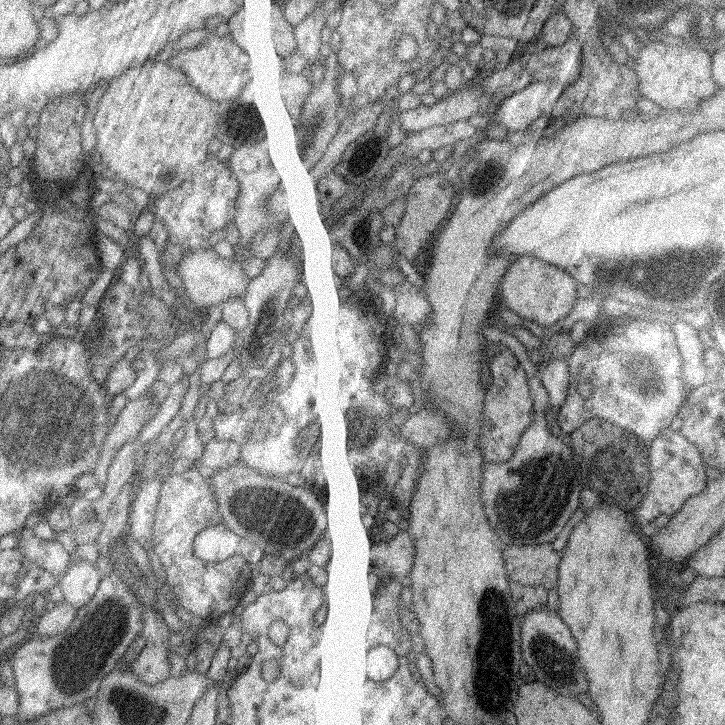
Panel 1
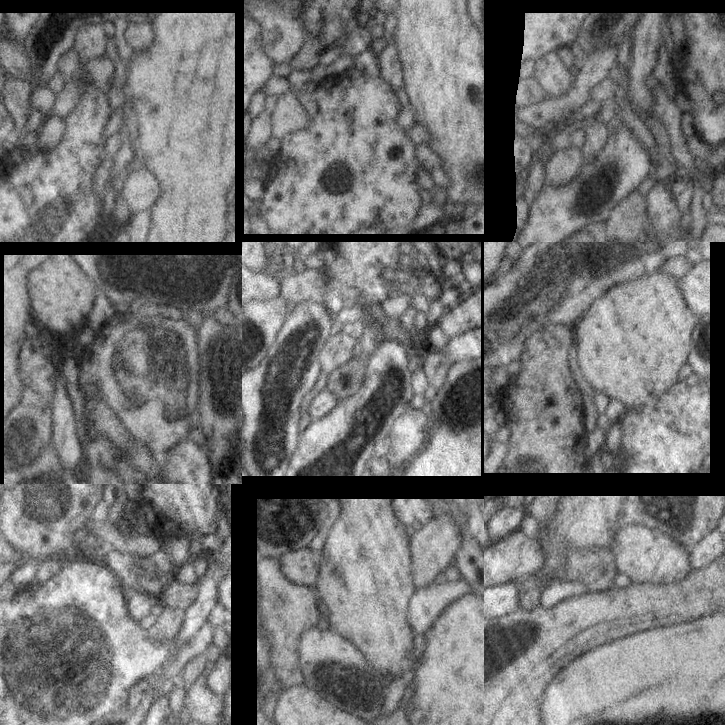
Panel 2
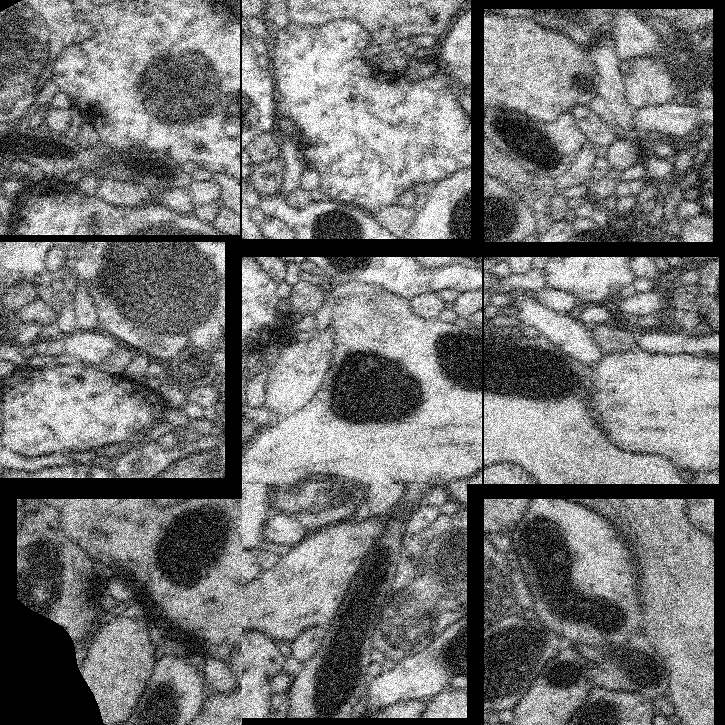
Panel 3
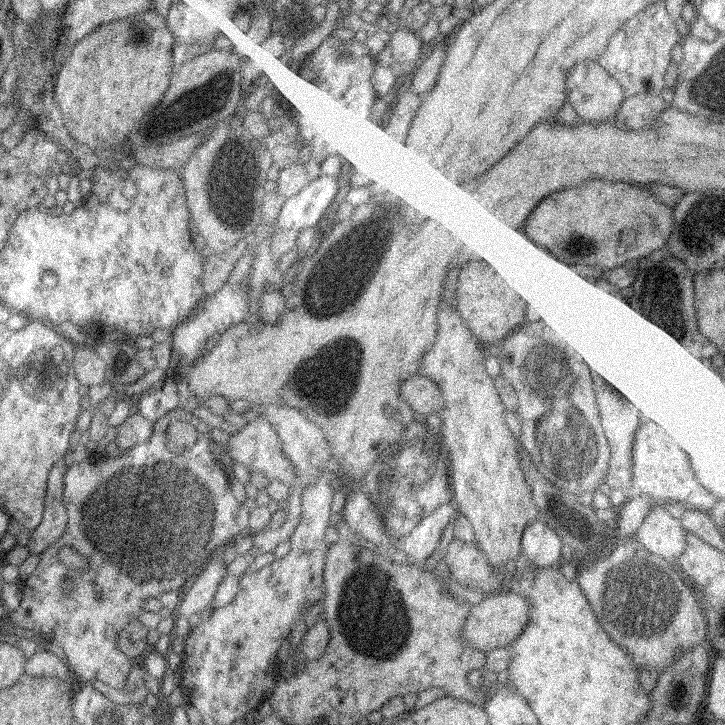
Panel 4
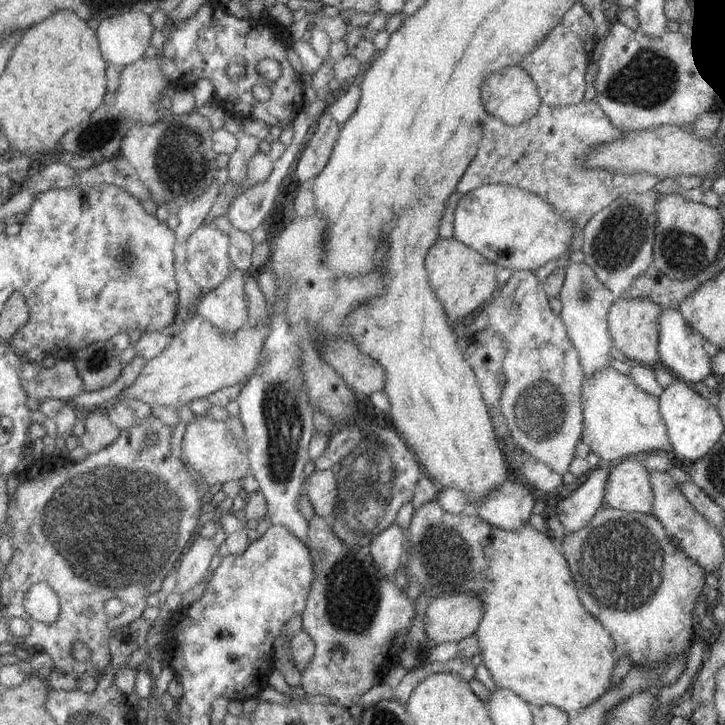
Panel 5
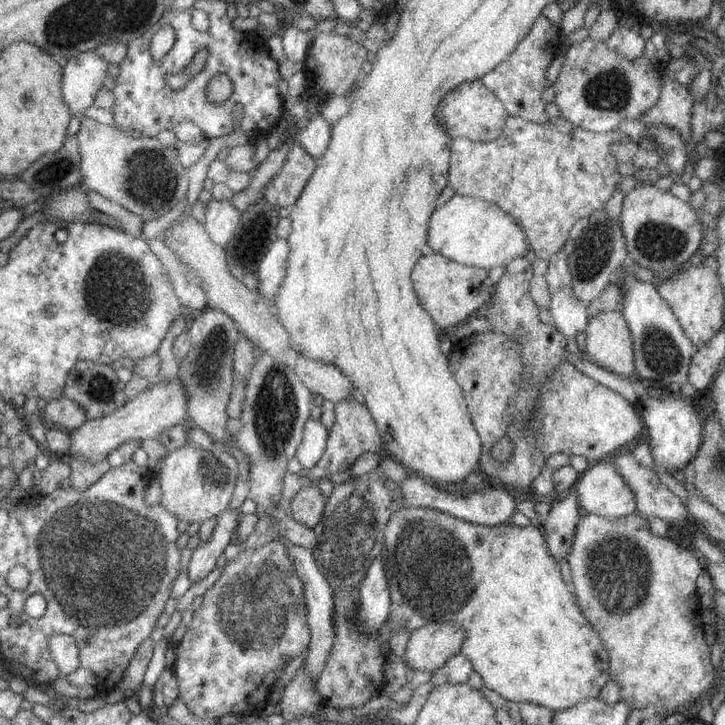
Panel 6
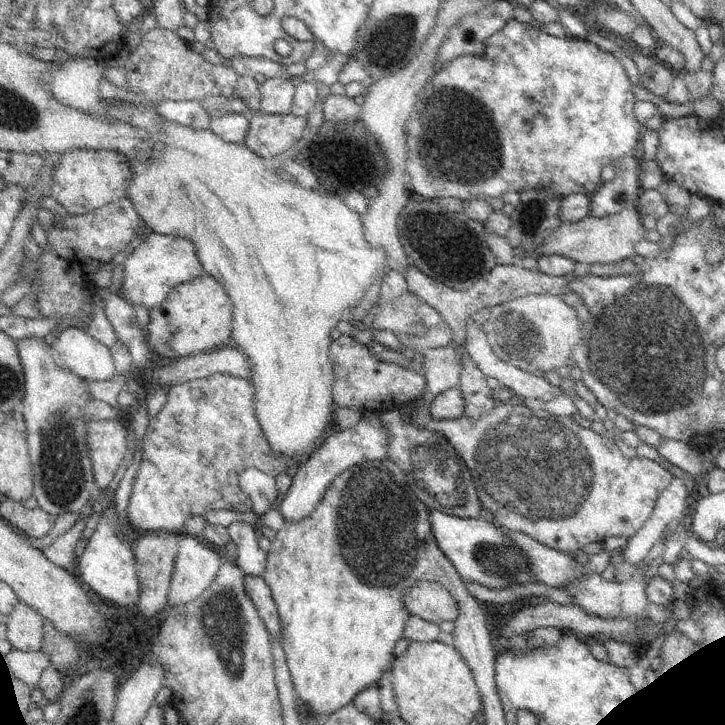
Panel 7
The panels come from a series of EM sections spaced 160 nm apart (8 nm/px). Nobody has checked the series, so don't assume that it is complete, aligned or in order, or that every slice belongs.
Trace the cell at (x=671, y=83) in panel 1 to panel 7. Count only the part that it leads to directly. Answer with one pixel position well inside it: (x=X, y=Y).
(x=87, y=180)

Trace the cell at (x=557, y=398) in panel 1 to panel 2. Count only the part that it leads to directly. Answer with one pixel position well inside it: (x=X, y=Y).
(x=65, y=444)

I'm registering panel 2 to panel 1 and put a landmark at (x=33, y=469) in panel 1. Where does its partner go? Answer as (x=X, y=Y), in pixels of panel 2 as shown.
(x=49, y=707)

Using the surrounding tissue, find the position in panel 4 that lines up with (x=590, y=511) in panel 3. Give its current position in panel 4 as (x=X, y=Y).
(x=564, y=192)

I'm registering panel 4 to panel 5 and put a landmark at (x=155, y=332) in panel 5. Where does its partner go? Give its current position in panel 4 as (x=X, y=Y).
(x=186, y=339)

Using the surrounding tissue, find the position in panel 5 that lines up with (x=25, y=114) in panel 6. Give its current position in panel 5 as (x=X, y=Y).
(x=50, y=82)

